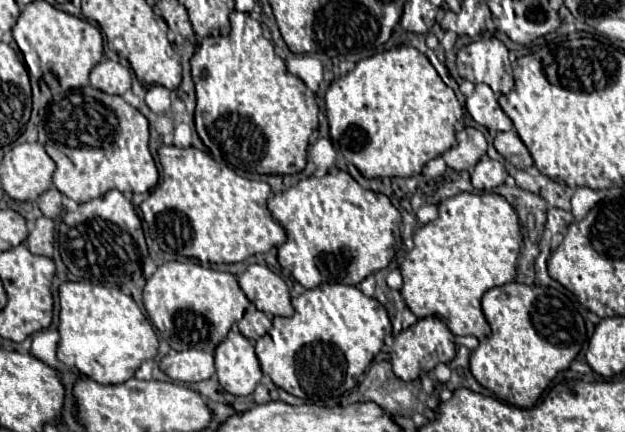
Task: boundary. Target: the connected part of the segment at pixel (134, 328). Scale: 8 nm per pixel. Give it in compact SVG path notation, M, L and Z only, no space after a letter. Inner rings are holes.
M67 281L59 287L59 299L61 339L57 359L69 367L77 367L81 375L101 385L117 385L131 379L143 361L157 355L159 341L149 319L141 313L133 297L125 295L121 289Z

